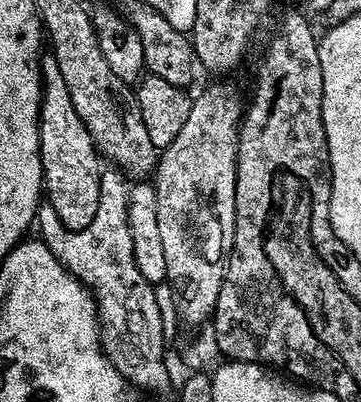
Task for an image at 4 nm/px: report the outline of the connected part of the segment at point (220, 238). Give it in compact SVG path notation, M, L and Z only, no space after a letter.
M218 83L215 87L210 87L207 91L202 91L197 96L193 96L188 113L188 121L184 121L184 129L176 133L176 141L168 145L159 154L156 174L152 182L158 188L158 216L160 217L160 237L164 244L164 265L166 266L166 283L174 290L174 295L178 298L178 311L182 314L182 319L186 323L202 323L211 318L214 308L218 305L220 289L226 280L226 266L230 260L230 254L234 248L234 226L236 225L236 169L238 168L238 129L244 118L244 103L238 100L237 95L230 87Z

